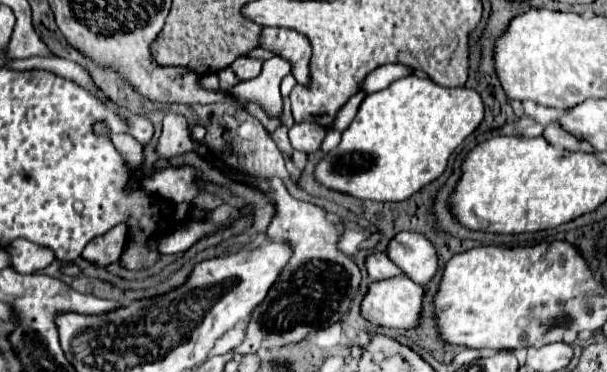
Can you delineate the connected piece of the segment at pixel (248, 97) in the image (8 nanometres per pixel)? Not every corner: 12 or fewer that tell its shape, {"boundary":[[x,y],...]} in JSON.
{"boundary":[[276,55],[256,79],[230,93],[240,105],[262,103],[268,116],[283,109],[280,81],[292,63]]}

